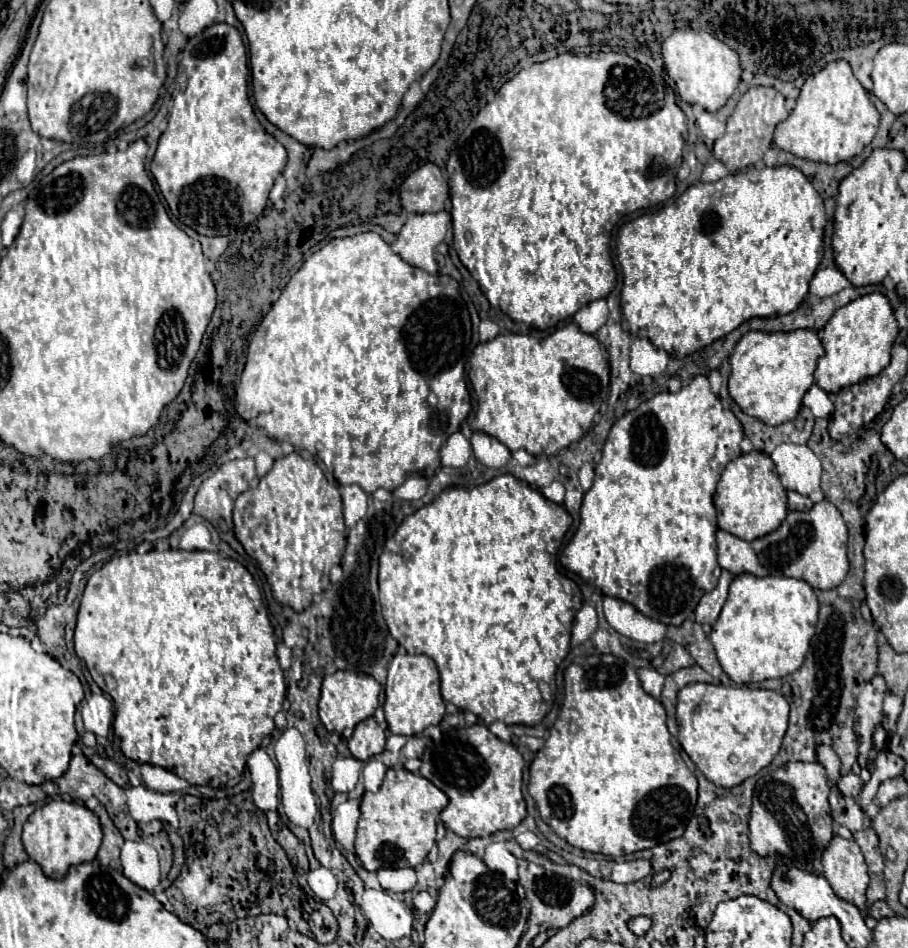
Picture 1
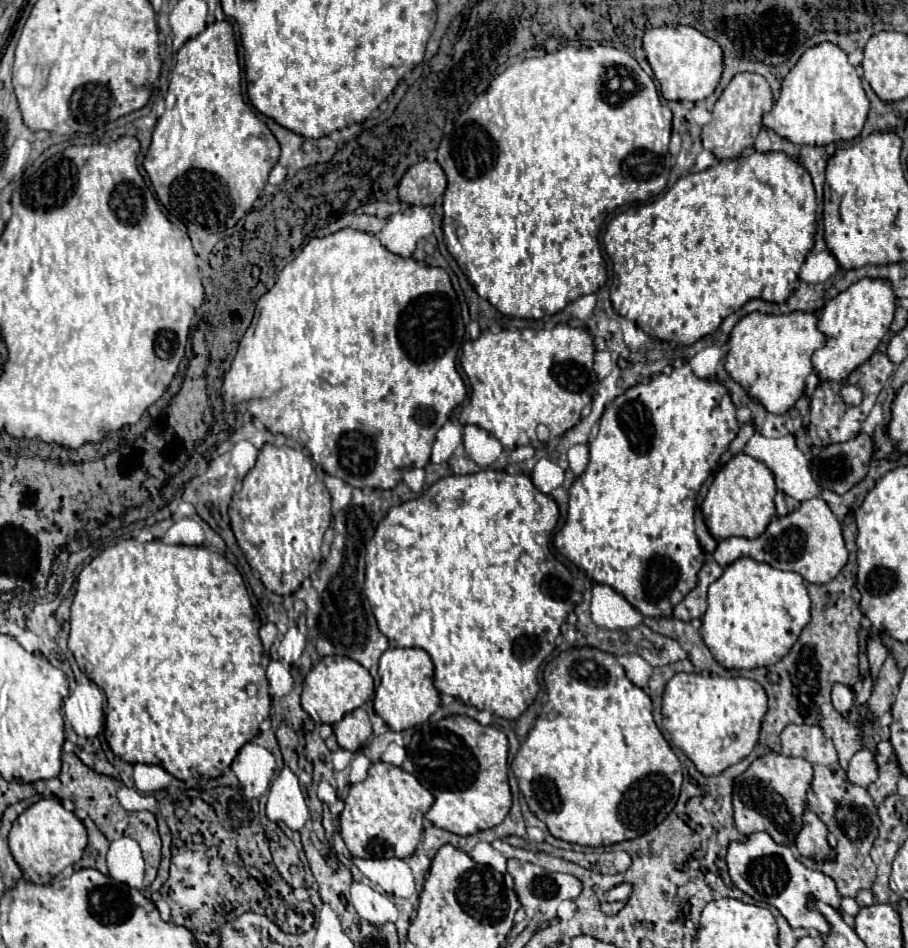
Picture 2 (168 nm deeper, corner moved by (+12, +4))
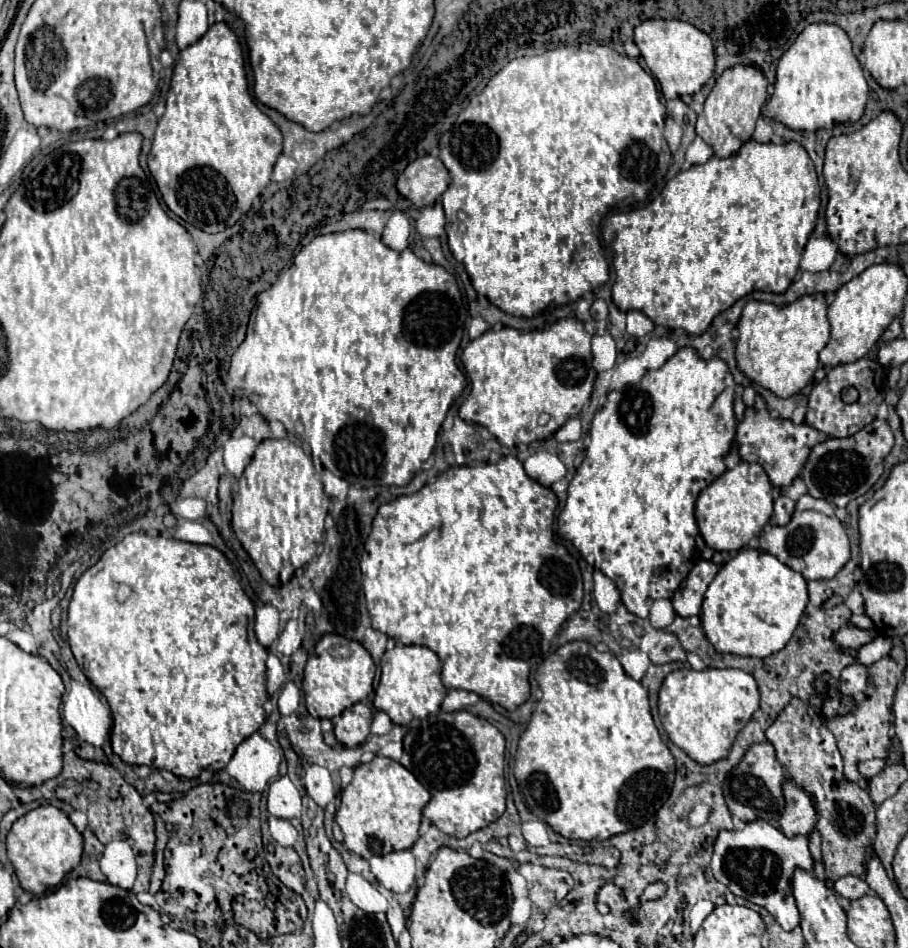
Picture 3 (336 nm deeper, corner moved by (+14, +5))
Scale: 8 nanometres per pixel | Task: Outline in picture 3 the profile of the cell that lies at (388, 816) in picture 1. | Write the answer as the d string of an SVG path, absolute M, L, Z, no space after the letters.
M377 755L369 763L361 763L359 767L355 767L355 775L353 775L351 783L341 793L341 805L335 815L335 821L339 823L343 837L345 837L343 839L345 847L349 851L361 855L363 859L369 859L369 851L373 855L387 855L393 851L411 849L413 843L419 839L417 831L419 831L419 823L421 823L421 811L429 803L429 799L431 799L429 791L401 763L387 759L387 757L381 757L381 755Z

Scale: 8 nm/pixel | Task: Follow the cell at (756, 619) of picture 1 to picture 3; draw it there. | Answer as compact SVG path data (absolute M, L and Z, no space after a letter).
M747 547L729 559L707 587L701 627L717 653L763 659L787 645L799 625L805 605L807 583L803 575L785 567L777 557Z

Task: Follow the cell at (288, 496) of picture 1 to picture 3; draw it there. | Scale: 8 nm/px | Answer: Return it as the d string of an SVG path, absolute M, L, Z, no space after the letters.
M265 439L259 443L251 463L245 467L243 475L239 477L239 491L233 503L231 525L243 549L249 553L255 567L259 569L261 577L271 587L283 587L297 569L305 567L307 561L313 555L317 555L319 543L325 533L323 521L327 515L327 507L329 507L329 497L323 491L321 477L313 469L311 455L307 455L291 439Z

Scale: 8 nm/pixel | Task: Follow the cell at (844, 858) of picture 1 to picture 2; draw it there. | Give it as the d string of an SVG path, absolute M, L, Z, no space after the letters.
M809 808L803 812L803 828L799 830L799 836L795 838L795 846L801 856L811 856L817 862L823 862L835 854L833 848L827 844L825 824Z

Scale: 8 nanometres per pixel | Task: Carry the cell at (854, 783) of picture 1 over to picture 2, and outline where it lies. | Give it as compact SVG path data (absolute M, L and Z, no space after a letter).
M859 750L849 762L847 778L849 778L849 782L863 786L863 788L867 788L871 782L875 782L877 780L875 756L869 750Z

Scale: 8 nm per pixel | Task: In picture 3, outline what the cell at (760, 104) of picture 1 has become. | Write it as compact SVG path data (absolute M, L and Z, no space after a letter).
M735 65L727 69L711 89L703 113L697 117L697 135L715 151L717 157L729 157L747 143L755 131L761 107L767 101L767 79L757 67Z

